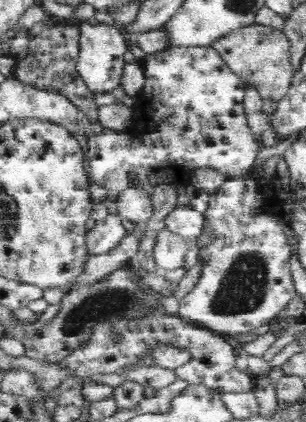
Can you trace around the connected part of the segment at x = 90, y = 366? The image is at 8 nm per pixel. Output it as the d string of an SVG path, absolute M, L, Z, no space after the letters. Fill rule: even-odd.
M163 306L152 308L147 314L138 319L118 320L115 322L98 322L93 325L90 337L72 355L65 357L61 363L73 371L70 377L83 379L91 383L90 379L98 373L126 373L128 365L137 365L150 355L158 343L172 343L184 346L190 350L192 359L175 371L177 378L188 384L205 385L211 391L220 394L246 393L254 390L255 377L244 373L236 365L235 345L230 345L224 336L199 325L187 325L175 314L169 314Z

